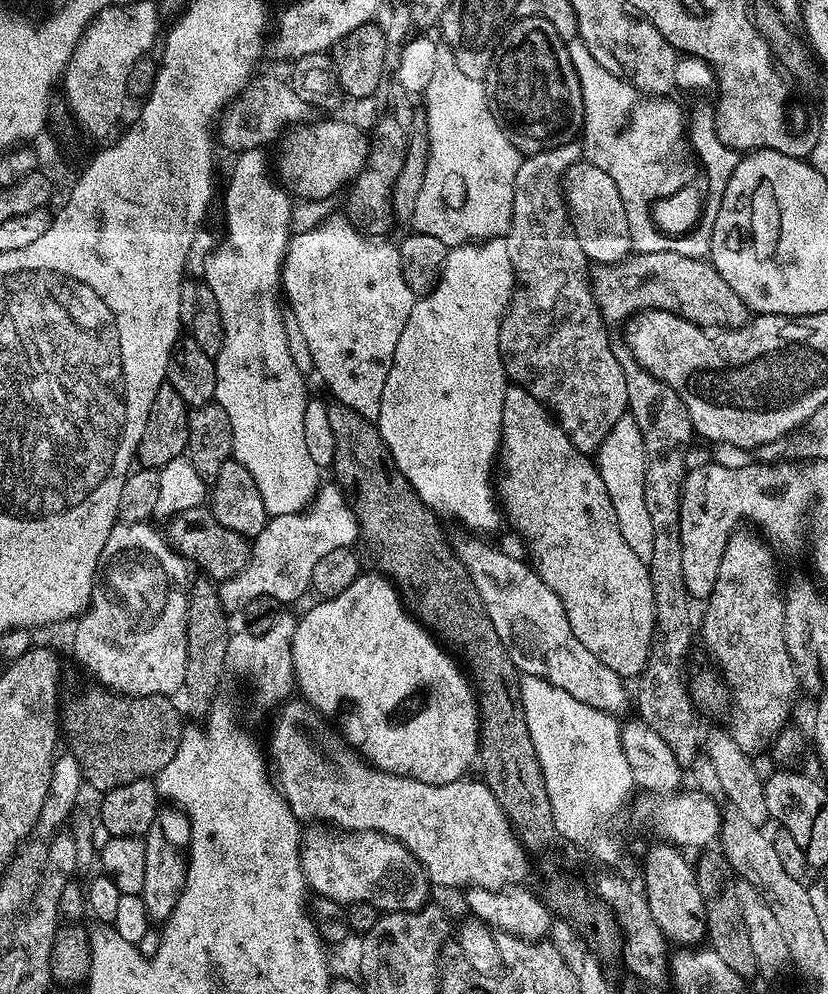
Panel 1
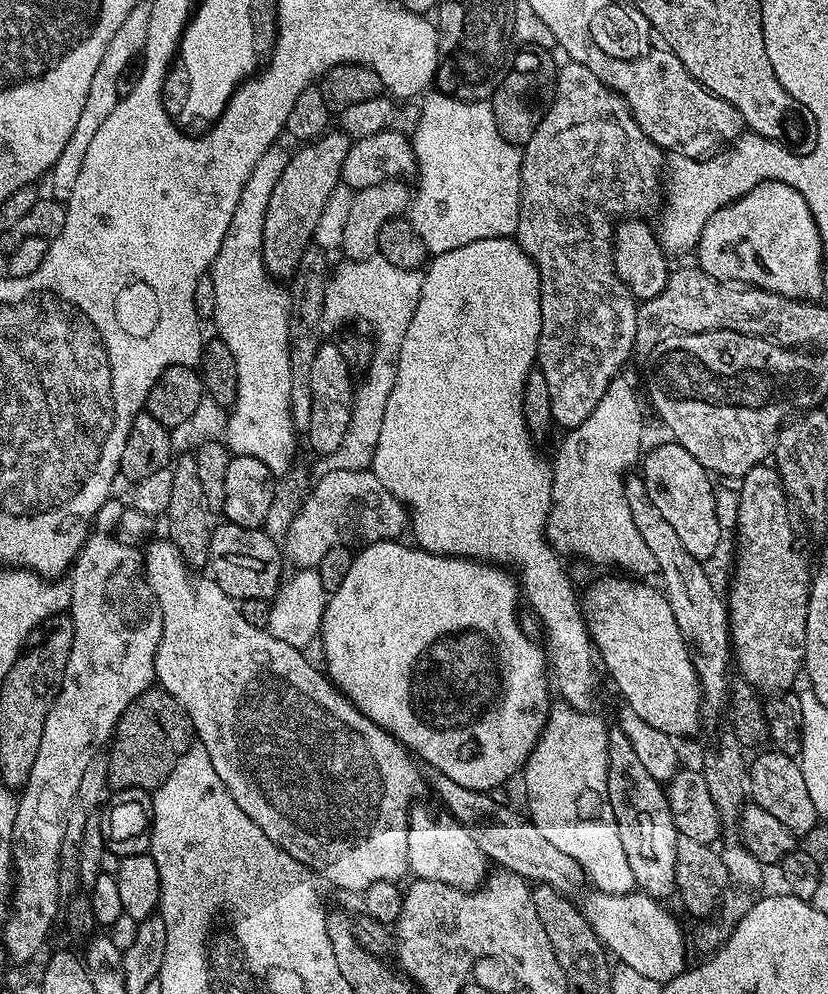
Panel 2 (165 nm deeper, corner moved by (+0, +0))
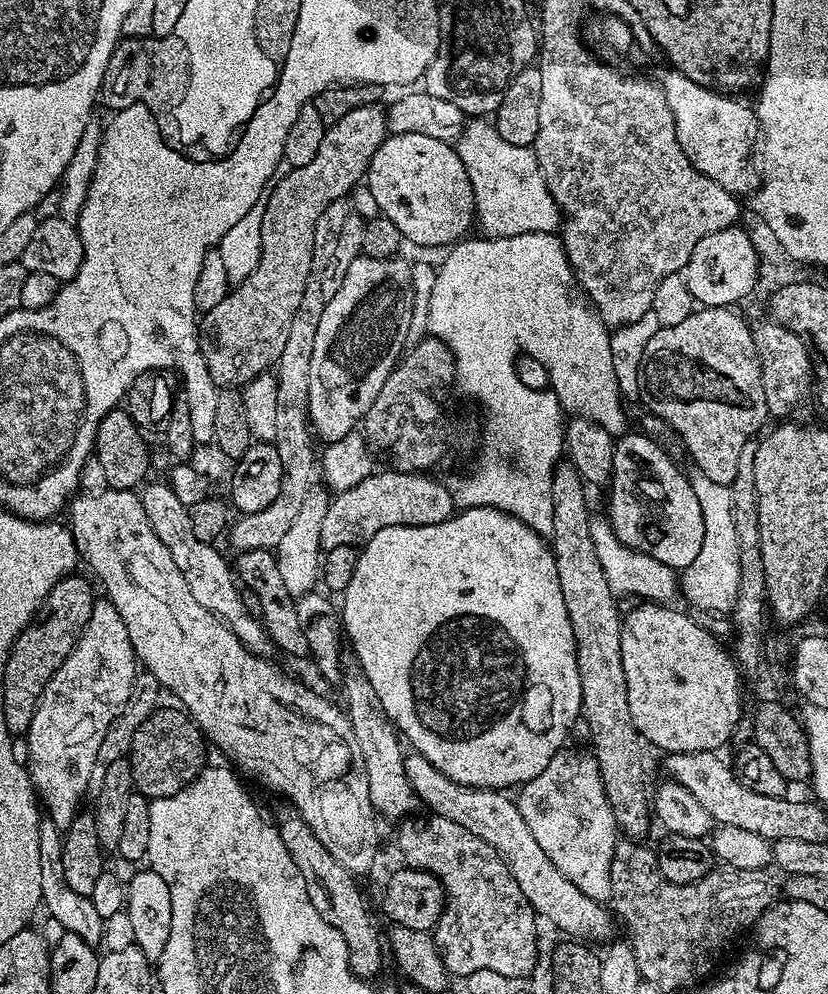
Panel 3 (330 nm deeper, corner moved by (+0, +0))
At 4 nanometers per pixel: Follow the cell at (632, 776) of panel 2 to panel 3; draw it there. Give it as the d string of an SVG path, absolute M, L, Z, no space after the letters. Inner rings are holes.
M560 462L553 470L553 486L551 497L554 506L554 528L550 537L550 547L556 559L558 570L558 586L562 590L562 602L566 602L566 614L570 614L570 626L574 630L576 643L576 661L578 662L578 678L582 682L582 721L589 727L591 755L596 758L600 771L600 781L608 799L610 810L616 819L617 829L628 838L644 838L650 824L650 792L644 789L644 756L640 753L642 737L634 726L634 718L630 718L630 698L626 698L626 674L622 670L622 608L619 608L617 597L610 590L610 582L606 582L606 574L602 574L602 562L598 562L598 554L594 551L594 540L590 538L590 526L593 519L588 516L588 496L583 478L570 462Z

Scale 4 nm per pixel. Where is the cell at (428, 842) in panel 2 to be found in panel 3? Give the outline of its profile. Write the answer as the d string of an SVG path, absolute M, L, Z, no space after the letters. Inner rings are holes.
M353 670L350 673L349 671L343 677L342 690L344 690L342 704L348 713L348 720L352 724L354 736L364 759L364 769L373 808L377 813L384 815L385 812L390 819L397 819L396 821L411 817L415 813L412 811L418 808L418 799L406 778L404 769L406 752L400 749L402 740L397 733L396 725L388 719L388 715L382 710L378 694L374 694L374 686L370 686L370 682L363 672Z

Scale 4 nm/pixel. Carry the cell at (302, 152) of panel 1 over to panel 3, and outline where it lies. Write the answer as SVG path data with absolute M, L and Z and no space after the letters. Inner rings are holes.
M427 134L389 135L374 150L374 158L368 167L366 185L372 200L377 204L379 215L384 216L394 226L398 226L401 237L420 248L447 249L465 235L468 226L474 222L475 204L473 202L470 178L466 166L456 152L455 147L447 140L429 138Z

